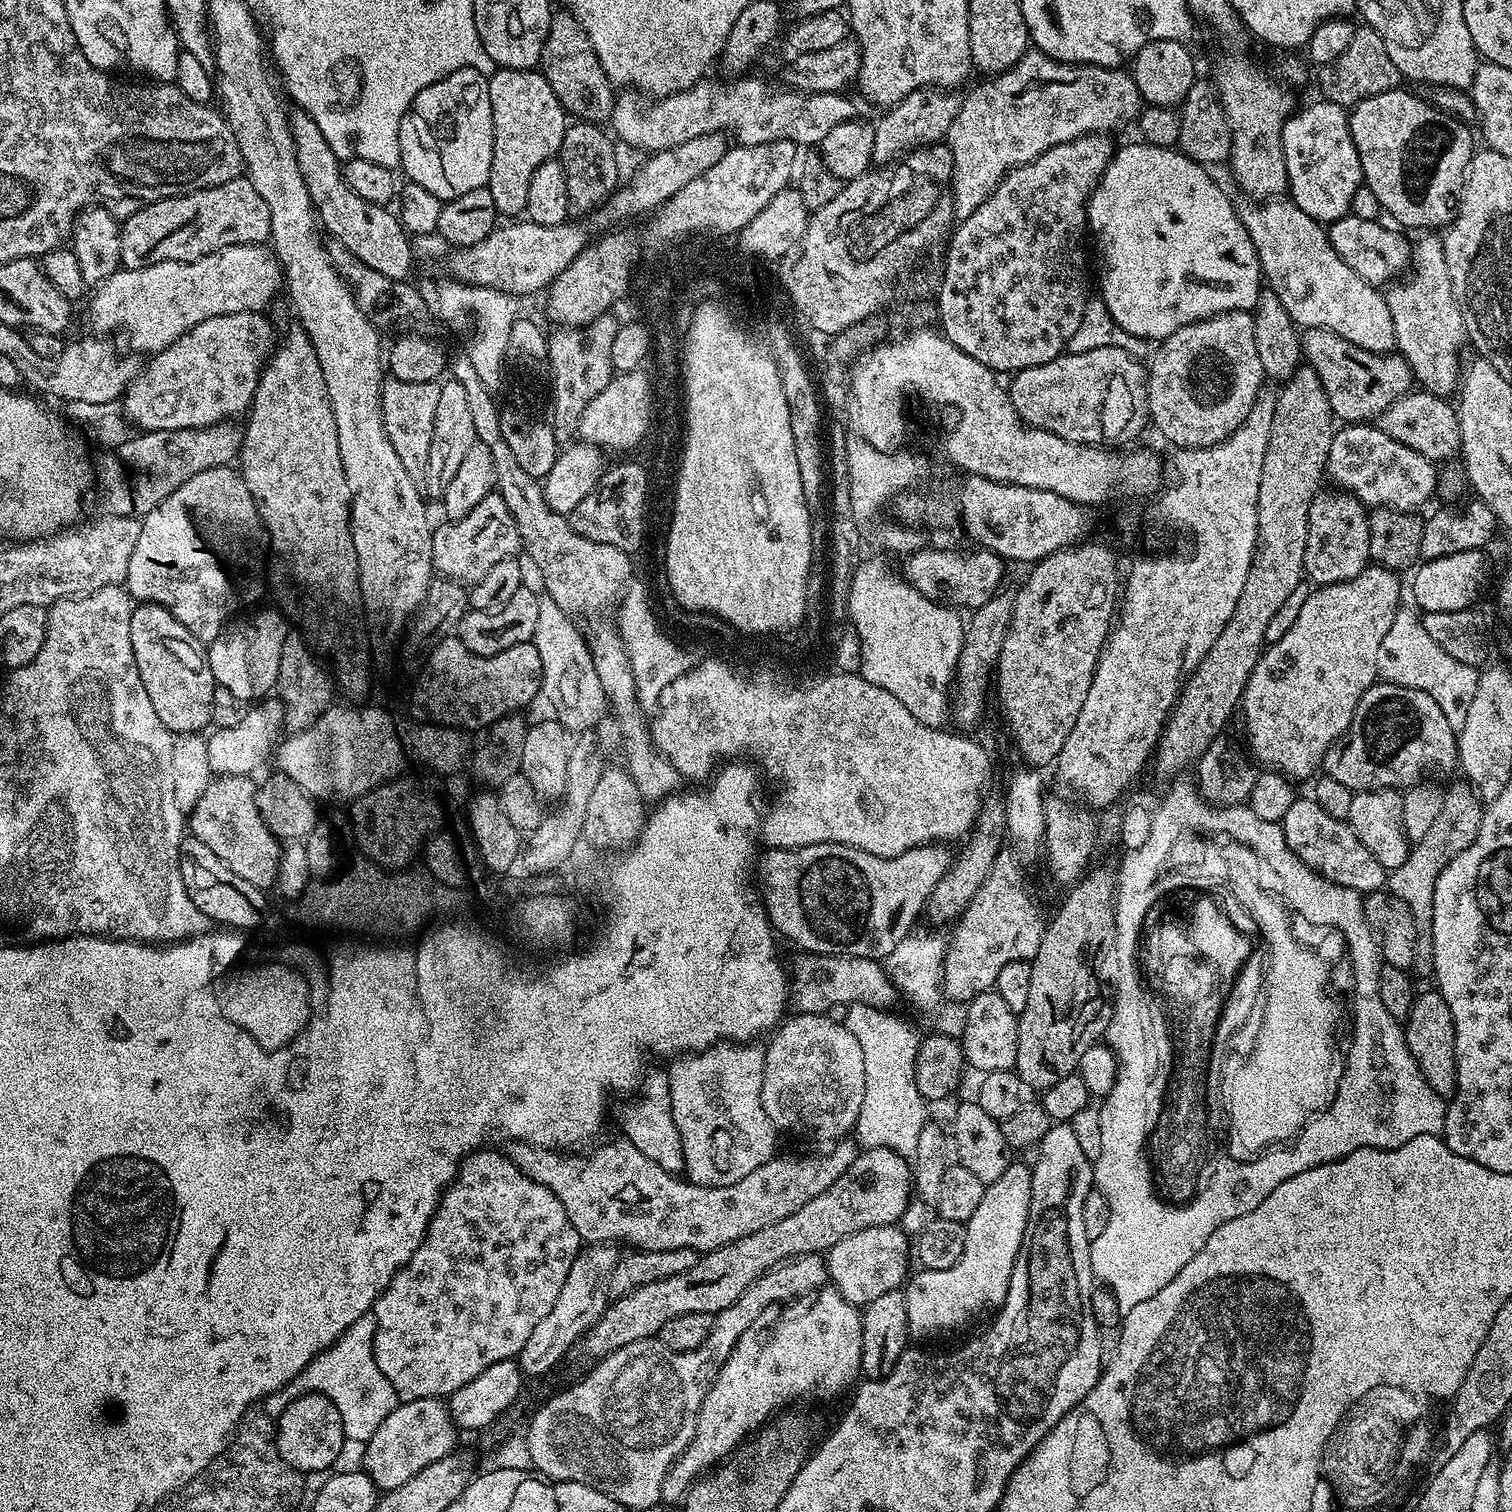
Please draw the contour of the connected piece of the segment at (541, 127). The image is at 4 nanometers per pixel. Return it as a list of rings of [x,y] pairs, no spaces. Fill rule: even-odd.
[[[501,68],[488,76],[490,90],[490,110],[492,111],[492,133],[494,134],[494,154],[490,162],[487,188],[490,198],[494,198],[497,213],[504,218],[516,218],[526,209],[526,197],[530,195],[530,178],[542,162],[553,159],[562,146],[566,127],[566,111],[551,89],[550,82],[540,70],[514,70]]]

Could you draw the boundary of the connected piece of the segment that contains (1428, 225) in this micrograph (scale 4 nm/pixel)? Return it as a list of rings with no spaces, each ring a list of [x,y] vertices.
[[[1403,87],[1395,88],[1353,104],[1348,112],[1350,134],[1362,162],[1364,184],[1374,190],[1381,209],[1387,215],[1389,212],[1401,229],[1440,230],[1451,224],[1456,214],[1458,197],[1464,189],[1464,175],[1474,151],[1472,132],[1463,119],[1440,111],[1427,99],[1424,101],[1414,93],[1404,91]]]

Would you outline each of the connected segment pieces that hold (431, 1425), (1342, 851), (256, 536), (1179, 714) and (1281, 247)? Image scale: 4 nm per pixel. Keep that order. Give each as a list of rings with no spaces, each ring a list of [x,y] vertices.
[[[427,1396],[421,1400],[406,1400],[397,1403],[393,1412],[374,1430],[374,1434],[363,1445],[363,1471],[376,1483],[377,1489],[389,1492],[394,1486],[402,1486],[402,1482],[410,1482],[418,1470],[426,1470],[430,1462],[438,1462],[438,1458],[449,1456],[457,1447],[458,1429],[448,1413],[447,1403],[435,1396]]]
[[[1296,798],[1282,821],[1282,831],[1286,846],[1310,870],[1325,876],[1332,884],[1349,888],[1361,894],[1381,891],[1386,884],[1386,870],[1366,846],[1354,834],[1347,820],[1330,818],[1322,806],[1311,798]]]
[[[232,466],[203,470],[202,473],[195,474],[188,482],[183,482],[182,486],[174,490],[165,501],[158,503],[154,510],[142,516],[142,534],[138,534],[134,554],[130,554],[130,570],[126,587],[133,601],[157,604],[170,610],[170,614],[174,614],[174,618],[178,618],[178,622],[182,622],[182,626],[186,626],[186,630],[194,634],[194,638],[198,638],[207,646],[214,642],[214,638],[218,638],[220,631],[229,623],[228,615],[239,606],[240,600],[252,604],[259,598],[260,567],[264,564],[264,552],[266,556],[266,529],[261,521],[260,511],[256,508],[256,499],[250,494],[250,490],[246,490],[243,475]]]
[[[1301,366],[1288,380],[1283,381],[1274,406],[1274,422],[1270,426],[1270,438],[1266,458],[1262,462],[1262,482],[1258,482],[1258,530],[1256,545],[1250,562],[1250,574],[1246,574],[1246,583],[1242,585],[1242,595],[1238,598],[1238,606],[1234,606],[1234,614],[1230,614],[1230,622],[1222,626],[1222,634],[1214,638],[1214,646],[1206,650],[1206,654],[1187,673],[1183,681],[1176,703],[1172,705],[1163,728],[1160,729],[1158,747],[1154,752],[1156,772],[1160,776],[1176,778],[1188,763],[1198,761],[1204,751],[1224,731],[1224,723],[1237,711],[1240,695],[1244,693],[1246,682],[1258,662],[1266,645],[1266,626],[1270,618],[1282,606],[1282,602],[1305,579],[1304,555],[1306,554],[1306,534],[1312,499],[1321,491],[1320,479],[1323,481],[1328,467],[1328,455],[1334,435],[1334,417],[1330,410],[1330,402],[1322,390],[1322,382],[1318,382],[1318,374],[1307,366]]]
[[[1273,198],[1267,202],[1244,202],[1238,211],[1242,226],[1250,234],[1250,242],[1254,242],[1254,250],[1258,254],[1258,262],[1263,279],[1267,287],[1286,306],[1286,314],[1301,329],[1325,328],[1342,338],[1346,342],[1354,342],[1354,346],[1362,346],[1362,350],[1370,350],[1381,354],[1388,354],[1396,348],[1394,326],[1390,318],[1387,299],[1380,296],[1373,285],[1367,284],[1338,254],[1328,241],[1325,225],[1319,224],[1310,214],[1302,214],[1298,206],[1288,198]]]

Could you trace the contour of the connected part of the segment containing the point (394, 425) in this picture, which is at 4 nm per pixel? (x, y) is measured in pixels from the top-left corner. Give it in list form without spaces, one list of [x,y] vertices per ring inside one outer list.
[[[391,378],[385,379],[382,394],[382,418],[386,434],[398,450],[398,458],[413,474],[423,473],[428,467],[430,444],[434,434],[434,413],[438,411],[438,394],[440,384],[430,382],[402,382]]]

